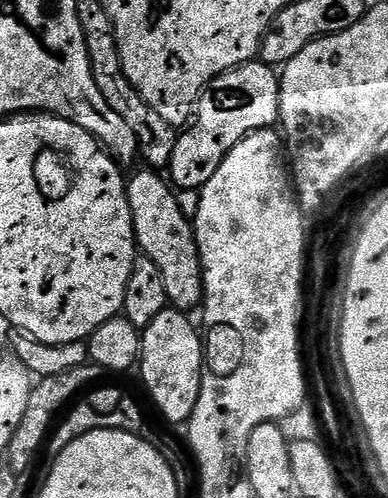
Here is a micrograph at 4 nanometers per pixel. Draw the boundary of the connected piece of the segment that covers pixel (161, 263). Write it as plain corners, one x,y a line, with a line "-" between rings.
144,172
148,173
136,173
127,182
128,202
132,212
132,230
136,233
139,252
154,263
158,263
158,271
162,271
162,279
166,283
169,306
181,311
192,311
195,305
197,308
201,304
204,295
204,270
200,267
200,252
196,246
193,222
186,215
182,215
177,190
165,178
164,182
159,172

